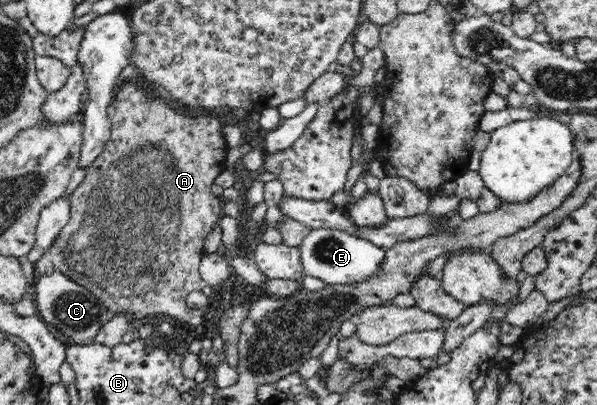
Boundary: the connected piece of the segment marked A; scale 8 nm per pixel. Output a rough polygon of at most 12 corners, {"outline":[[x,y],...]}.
{"outline":[[140,81],[36,275],[202,325],[228,147]]}

